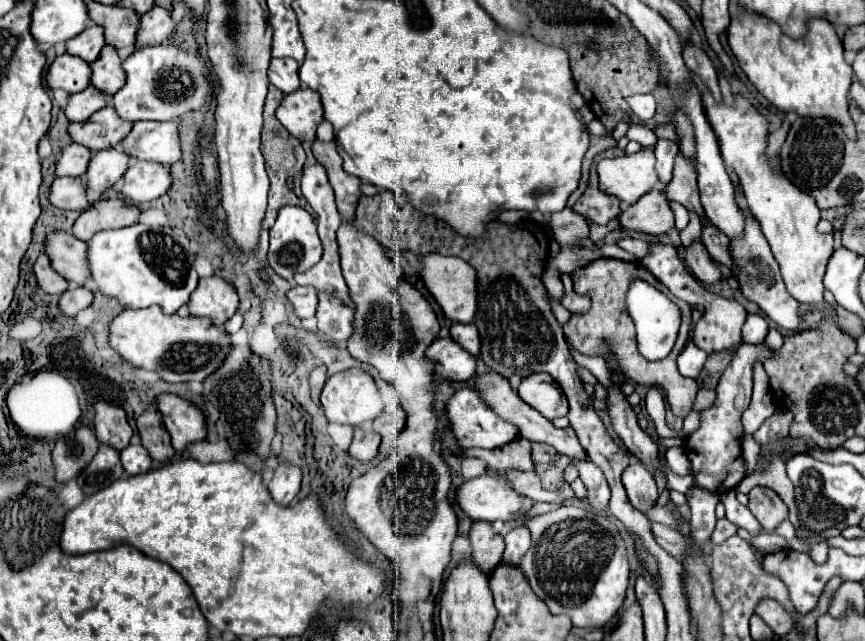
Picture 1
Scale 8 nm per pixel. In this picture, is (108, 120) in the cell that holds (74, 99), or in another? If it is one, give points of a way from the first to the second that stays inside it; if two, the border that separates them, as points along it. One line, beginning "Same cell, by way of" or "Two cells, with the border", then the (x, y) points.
Two cells, with the border (72, 123), (84, 122), (85, 120), (88, 120), (93, 114), (95, 114), (95, 112), (102, 110), (105, 106), (108, 106), (110, 103), (112, 103)

